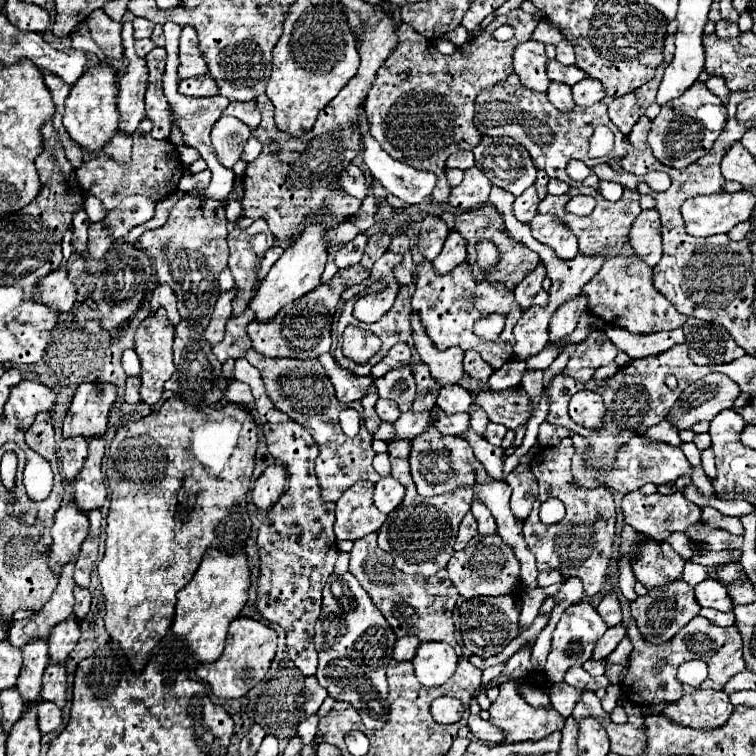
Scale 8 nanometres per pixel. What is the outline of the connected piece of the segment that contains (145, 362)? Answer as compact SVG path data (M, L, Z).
M158 308L152 316L144 318L136 330L136 338L134 338L134 350L142 362L142 388L140 388L140 396L142 402L146 404L156 404L162 398L162 390L164 390L164 382L174 374L174 362L172 362L172 340L174 340L174 332L176 328L168 322L164 308Z

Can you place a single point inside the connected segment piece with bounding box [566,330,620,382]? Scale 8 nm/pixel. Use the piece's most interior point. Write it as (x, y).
(597, 350)

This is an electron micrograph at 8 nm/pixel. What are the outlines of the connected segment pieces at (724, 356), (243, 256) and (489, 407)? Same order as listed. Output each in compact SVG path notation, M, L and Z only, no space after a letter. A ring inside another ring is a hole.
M688 318L682 330L686 334L688 354L694 364L728 364L740 356L746 356L746 350L740 348L716 322Z
M258 218L248 228L234 228L228 234L228 246L228 268L232 270L236 282L236 298L232 300L232 312L234 316L238 316L246 310L248 302L256 292L256 272L266 250L274 246L274 236L268 224Z
M514 386L504 392L482 390L474 402L486 410L490 422L504 424L510 430L516 430L530 418L528 396L522 386Z

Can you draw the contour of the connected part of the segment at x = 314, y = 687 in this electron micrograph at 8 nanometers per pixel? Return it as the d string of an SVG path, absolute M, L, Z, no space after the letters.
M308 676L308 678L304 680L304 696L306 696L304 712L310 716L310 714L314 714L314 712L320 708L320 704L322 704L324 698L328 696L328 692L326 692L324 686L318 684L316 676Z

